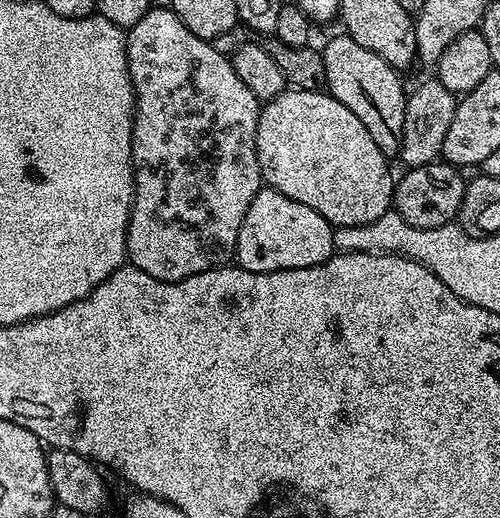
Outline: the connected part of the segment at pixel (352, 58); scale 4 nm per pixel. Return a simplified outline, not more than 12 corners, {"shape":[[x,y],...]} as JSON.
{"shape":[[346,33],[322,47],[324,81],[389,157],[406,87]]}

